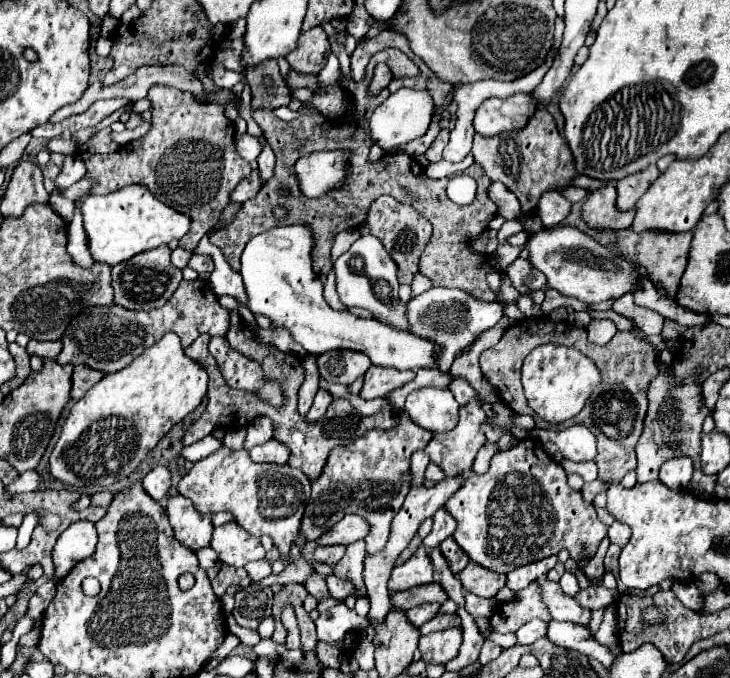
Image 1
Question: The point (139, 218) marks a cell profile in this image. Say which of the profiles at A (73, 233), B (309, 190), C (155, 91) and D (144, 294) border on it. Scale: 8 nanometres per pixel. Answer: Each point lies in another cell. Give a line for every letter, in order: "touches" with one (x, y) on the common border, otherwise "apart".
A: touches (85, 232)
B: apart
C: touches (153, 196)
D: touches (138, 254)

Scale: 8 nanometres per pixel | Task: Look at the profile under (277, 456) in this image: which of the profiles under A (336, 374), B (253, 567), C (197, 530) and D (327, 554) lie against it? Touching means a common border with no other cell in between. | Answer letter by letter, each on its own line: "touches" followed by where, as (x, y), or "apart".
A: apart
B: apart
C: apart
D: apart

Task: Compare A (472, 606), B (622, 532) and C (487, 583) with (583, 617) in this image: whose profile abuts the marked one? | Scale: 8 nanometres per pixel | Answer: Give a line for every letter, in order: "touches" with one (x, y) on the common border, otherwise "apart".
A: apart
B: apart
C: apart

